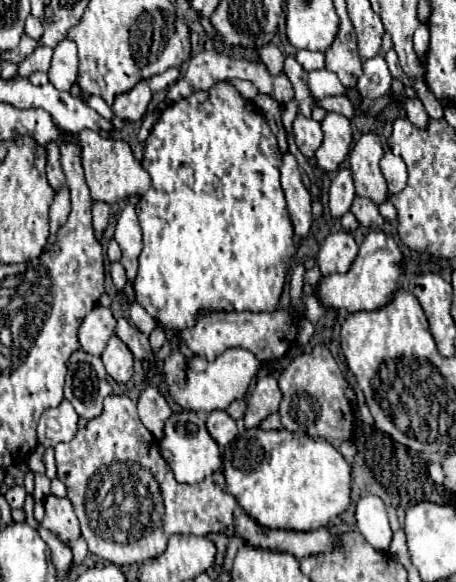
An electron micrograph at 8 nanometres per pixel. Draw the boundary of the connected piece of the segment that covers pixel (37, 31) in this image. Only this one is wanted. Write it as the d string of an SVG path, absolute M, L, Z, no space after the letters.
M29 16L27 22L25 22L25 34L33 36L35 40L41 40L41 36L43 36L43 22L39 18L35 18L35 16Z

